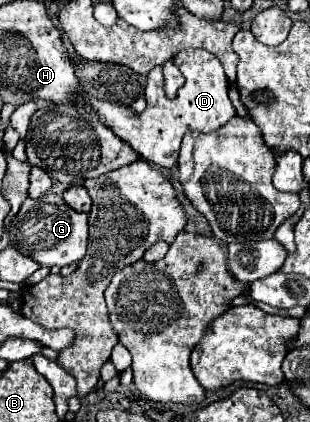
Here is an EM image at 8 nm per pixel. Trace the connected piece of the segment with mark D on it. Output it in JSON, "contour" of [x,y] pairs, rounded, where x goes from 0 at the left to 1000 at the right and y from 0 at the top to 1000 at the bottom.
{"contour":[[[594,118],[594,123],[574,123],[574,133],[561,133],[555,152],[581,161],[581,171],[600,185],[600,199],[574,213],[574,227],[561,237],[542,237],[523,213],[523,194],[529,194],[523,161],[490,161],[471,194],[477,246],[458,270],[432,270],[419,256],[387,251],[387,246],[310,237],[284,223],[258,232],[297,265],[323,275],[323,284],[335,284],[348,303],[361,303],[368,318],[406,332],[452,365],[458,379],[503,389],[516,398],[535,398],[535,403],[574,389],[574,355],[581,355],[581,332],[594,313],[606,308],[684,313],[761,275],[761,256],[748,251],[735,232],[735,190],[697,133],[684,133],[665,118]]]}

